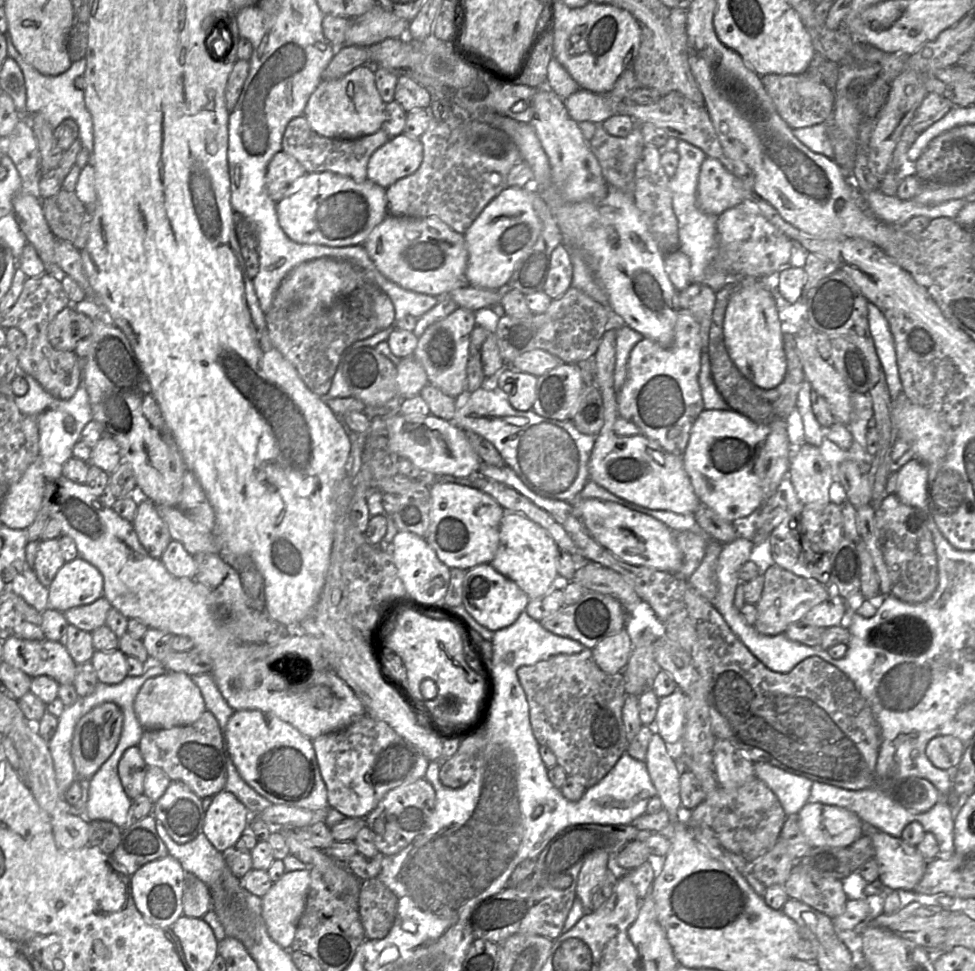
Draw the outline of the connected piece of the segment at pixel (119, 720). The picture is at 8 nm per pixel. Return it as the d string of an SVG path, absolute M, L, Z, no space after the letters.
M103 703L87 714L76 724L72 739L72 758L77 774L90 779L115 751L123 725L123 712L114 703Z

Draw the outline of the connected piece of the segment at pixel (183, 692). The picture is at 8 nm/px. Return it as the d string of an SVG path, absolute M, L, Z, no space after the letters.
M167 671L143 684L135 698L134 711L144 730L160 730L191 725L206 709L201 691L190 676Z

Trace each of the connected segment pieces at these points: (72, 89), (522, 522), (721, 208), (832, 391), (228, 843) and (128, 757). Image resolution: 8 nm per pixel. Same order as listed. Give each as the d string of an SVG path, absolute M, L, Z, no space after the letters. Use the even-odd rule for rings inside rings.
M7 32L4 33L8 57L15 60L20 67L25 81L26 88L26 113L28 116L41 114L44 116L50 127L54 130L65 119L73 119L78 126L78 139L82 148L87 150L89 157L93 153L93 122L84 101L84 90L74 86L74 80L83 76L86 69L86 59L72 62L70 68L57 76L44 75L28 64L15 49L12 39Z
M505 512L500 526L499 547L490 564L497 572L514 581L533 600L558 585L558 550L554 539L540 525L521 514Z
M706 156L698 178L696 202L699 210L718 217L744 200L742 182L720 161Z
M807 322L794 335L805 379L826 400L834 419L848 426L852 415L852 390L832 364L820 356L816 333L819 332Z
M222 790L205 812L202 833L218 851L225 852L248 831L251 816L232 793Z
M137 746L128 748L118 763L121 784L131 800L143 794L147 767Z

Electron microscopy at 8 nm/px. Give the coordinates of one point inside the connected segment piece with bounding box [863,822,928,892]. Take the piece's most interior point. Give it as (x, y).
(901, 866)

